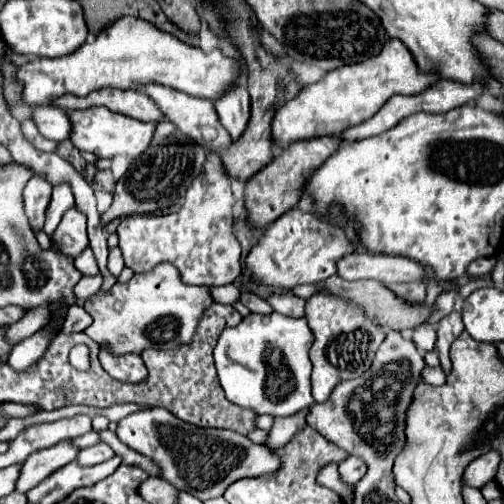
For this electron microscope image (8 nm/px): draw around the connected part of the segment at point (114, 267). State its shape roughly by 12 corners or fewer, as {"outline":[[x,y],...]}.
{"outline":[[110,249],[108,271],[118,277],[124,269],[122,251]]}

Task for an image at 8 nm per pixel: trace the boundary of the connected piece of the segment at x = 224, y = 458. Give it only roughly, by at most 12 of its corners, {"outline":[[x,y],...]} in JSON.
{"outline":[[162,407],[120,419],[118,439],[200,501],[274,473],[272,449],[188,425]]}

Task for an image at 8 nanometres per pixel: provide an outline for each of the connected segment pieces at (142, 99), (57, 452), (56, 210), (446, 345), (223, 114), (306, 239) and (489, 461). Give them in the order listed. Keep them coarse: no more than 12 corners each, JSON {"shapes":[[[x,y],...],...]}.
{"shapes":[[[136,89],[66,93],[52,107],[106,107],[138,121],[160,121],[156,103]],[[62,441],[32,453],[16,491],[26,493],[46,475],[74,461],[78,447]],[[68,185],[54,187],[44,231],[54,233],[62,215],[72,209]],[[458,311],[438,323],[436,351],[440,367],[448,375],[452,369],[450,345],[464,331]],[[234,87],[214,105],[236,141],[250,118],[248,91]],[[290,209],[246,257],[280,289],[326,281],[356,247],[344,229]],[[488,451],[464,469],[462,481],[482,489],[496,475],[500,455]]]}

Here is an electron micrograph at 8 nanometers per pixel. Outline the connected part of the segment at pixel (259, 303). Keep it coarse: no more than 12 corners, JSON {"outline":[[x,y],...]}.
{"outline":[[240,293],[240,303],[252,313],[272,313],[272,307],[254,293]]}

